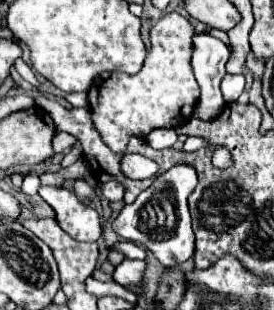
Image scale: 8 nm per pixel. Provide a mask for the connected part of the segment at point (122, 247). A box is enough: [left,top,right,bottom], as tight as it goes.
[111,242,146,260]

